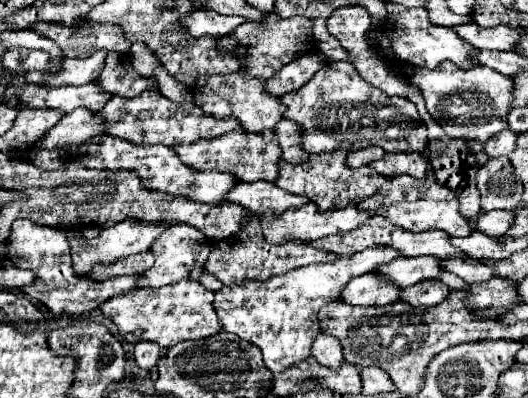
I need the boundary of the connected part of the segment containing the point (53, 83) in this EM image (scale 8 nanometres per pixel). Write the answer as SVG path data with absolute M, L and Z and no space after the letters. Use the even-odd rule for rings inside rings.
M99 50L93 56L83 58L83 60L69 60L69 58L65 58L59 74L27 72L27 80L35 82L35 84L45 84L45 86L51 86L51 88L67 86L67 84L81 86L81 84L87 84L87 82L95 80L101 74L105 56L107 56L107 52Z

